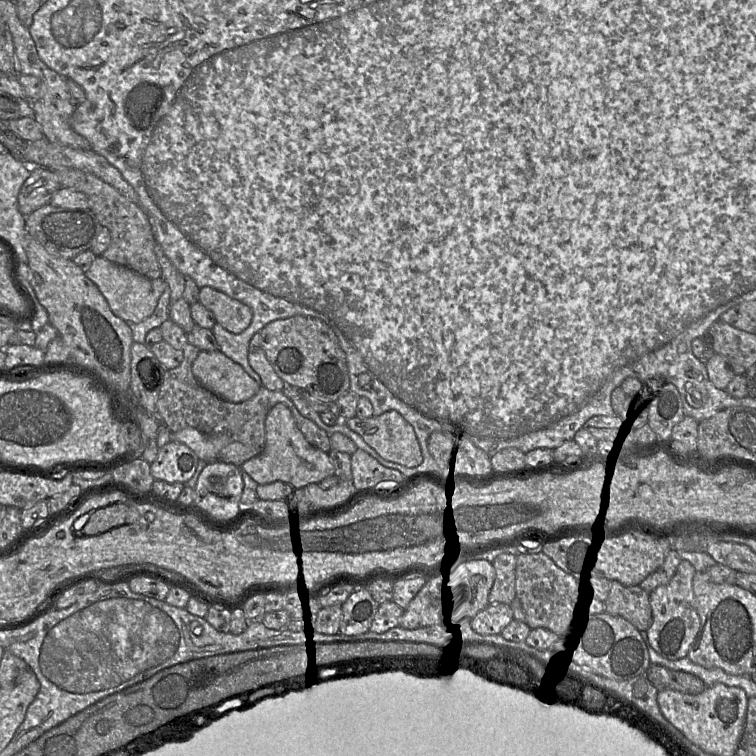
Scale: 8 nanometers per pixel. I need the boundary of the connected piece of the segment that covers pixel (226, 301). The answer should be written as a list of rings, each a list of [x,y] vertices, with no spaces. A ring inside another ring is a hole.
[[[212,287],[200,288],[198,301],[213,313],[216,323],[233,334],[251,324],[253,313],[249,306]]]

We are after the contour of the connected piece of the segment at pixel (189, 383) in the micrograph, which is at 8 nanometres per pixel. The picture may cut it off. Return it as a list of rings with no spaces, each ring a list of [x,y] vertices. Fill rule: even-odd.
[[[187,343],[183,348],[183,360],[180,365],[165,371],[157,399],[157,415],[171,432],[192,427],[205,434],[226,434],[229,443],[220,451],[218,460],[240,467],[245,461],[263,451],[266,442],[266,416],[272,407],[283,403],[291,410],[297,427],[311,445],[326,453],[332,450],[330,436],[313,421],[303,417],[283,391],[271,391],[260,386],[257,394],[251,399],[232,403],[205,389],[192,372],[193,362],[199,353],[200,350],[196,346]]]

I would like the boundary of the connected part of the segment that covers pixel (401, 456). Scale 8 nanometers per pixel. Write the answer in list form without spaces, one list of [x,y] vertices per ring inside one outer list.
[[[395,410],[379,416],[348,419],[345,425],[362,437],[384,460],[412,468],[422,462],[413,427]]]

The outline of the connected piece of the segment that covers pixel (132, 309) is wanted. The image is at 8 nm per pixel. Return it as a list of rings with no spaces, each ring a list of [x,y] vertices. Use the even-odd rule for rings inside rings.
[[[102,256],[95,258],[85,274],[99,288],[112,312],[127,323],[140,323],[151,316],[165,288],[165,282],[161,277],[149,279]]]

